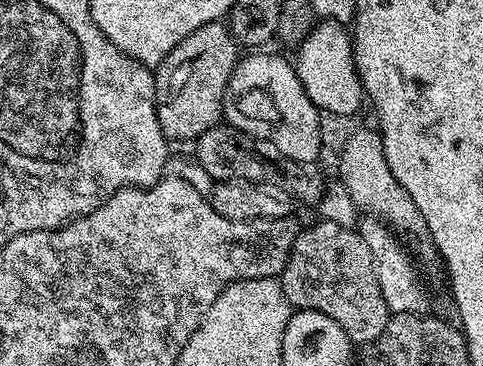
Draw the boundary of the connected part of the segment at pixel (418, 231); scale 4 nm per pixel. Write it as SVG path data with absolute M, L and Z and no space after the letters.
M360 128L346 140L340 154L339 179L347 188L359 211L378 219L403 237L425 241L428 227L404 187L393 176L386 162L385 150L377 129Z

